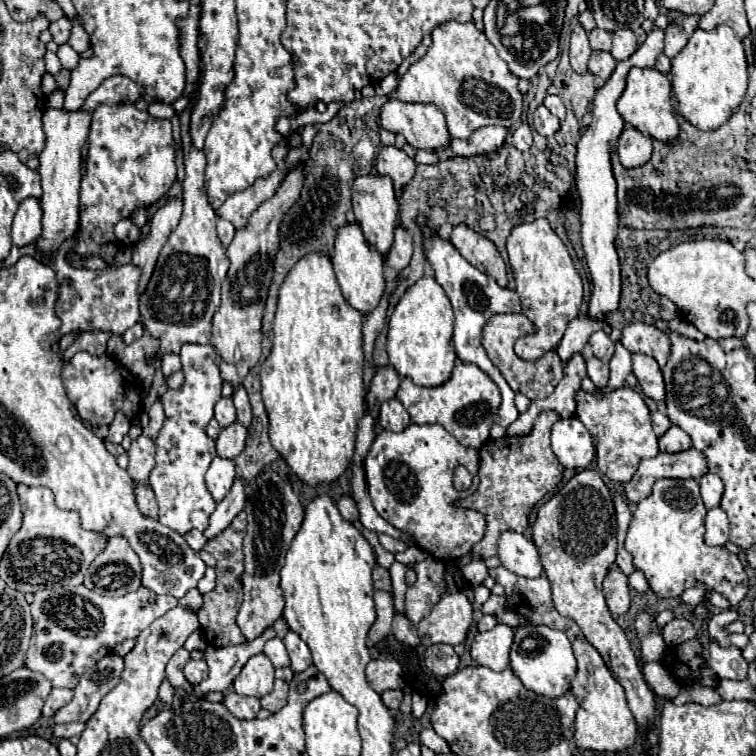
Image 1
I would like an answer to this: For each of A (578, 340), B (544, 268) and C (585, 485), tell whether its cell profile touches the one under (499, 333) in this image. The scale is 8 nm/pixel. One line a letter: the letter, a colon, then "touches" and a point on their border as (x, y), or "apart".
A: touches (559, 356)
B: touches (526, 359)
C: apart

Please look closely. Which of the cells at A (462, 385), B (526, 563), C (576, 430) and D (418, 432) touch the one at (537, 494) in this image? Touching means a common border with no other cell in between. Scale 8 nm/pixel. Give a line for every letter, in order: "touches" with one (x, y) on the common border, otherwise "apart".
A: touches (484, 443)
B: touches (502, 533)
C: touches (551, 446)
D: touches (472, 507)

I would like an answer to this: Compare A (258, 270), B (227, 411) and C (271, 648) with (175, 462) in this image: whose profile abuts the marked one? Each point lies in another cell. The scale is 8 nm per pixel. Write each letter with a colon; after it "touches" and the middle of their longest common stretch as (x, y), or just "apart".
A: touches (217, 360)
B: touches (214, 405)
C: apart

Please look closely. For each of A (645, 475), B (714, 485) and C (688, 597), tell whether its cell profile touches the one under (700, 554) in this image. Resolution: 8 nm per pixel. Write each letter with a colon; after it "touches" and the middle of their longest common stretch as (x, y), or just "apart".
A: touches (662, 479)
B: touches (700, 495)
C: touches (695, 586)

